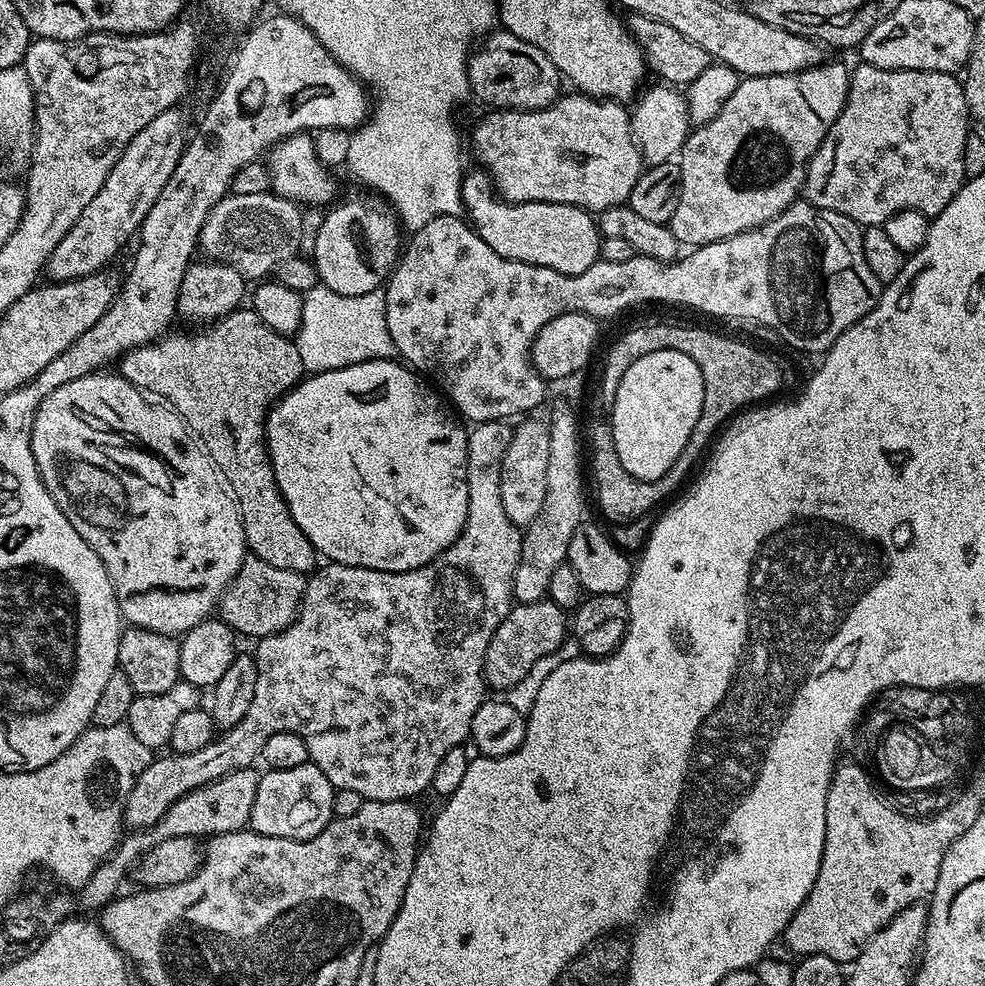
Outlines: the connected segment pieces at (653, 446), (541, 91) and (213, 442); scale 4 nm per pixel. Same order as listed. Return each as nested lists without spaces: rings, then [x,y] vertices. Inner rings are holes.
[[[669,348],[642,354],[642,358],[622,374],[610,406],[618,462],[638,480],[663,481],[691,438],[705,399],[702,370],[698,370],[698,362],[694,362],[690,354]]]
[[[493,30],[479,41],[478,47],[468,57],[468,86],[473,97],[477,96],[492,110],[515,110],[517,112],[533,112],[550,106],[561,95],[562,77],[560,71],[546,58],[546,54],[538,46],[530,46],[522,38],[507,30]]]
[[[248,306],[237,308],[229,316],[215,321],[207,330],[196,330],[193,336],[172,335],[165,334],[152,344],[143,344],[133,352],[127,352],[119,361],[119,375],[134,387],[167,402],[172,411],[184,419],[189,432],[202,445],[214,466],[218,466],[232,493],[236,495],[244,523],[247,551],[262,558],[262,562],[270,562],[270,566],[278,570],[311,573],[318,564],[316,547],[310,538],[306,538],[306,534],[302,534],[302,529],[298,522],[294,522],[286,506],[274,478],[266,439],[268,412],[272,405],[300,383],[305,375],[295,339],[270,330],[270,326],[266,326],[266,322],[262,322],[262,318],[258,318],[258,314]]]

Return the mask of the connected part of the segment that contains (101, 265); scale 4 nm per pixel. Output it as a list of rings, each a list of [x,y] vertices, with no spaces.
[[[179,107],[162,110],[162,114],[158,114],[150,126],[142,126],[126,150],[122,150],[106,182],[102,182],[102,190],[94,194],[90,206],[82,210],[78,222],[74,222],[62,242],[58,242],[54,254],[50,254],[46,272],[52,275],[49,277],[53,281],[77,280],[92,272],[107,269],[116,251],[131,236],[133,239],[139,233],[141,222],[146,214],[150,214],[150,206],[158,202],[162,186],[170,182],[170,174],[174,174],[174,166],[178,166],[180,155],[184,153],[186,132],[184,136],[184,116],[180,111]]]

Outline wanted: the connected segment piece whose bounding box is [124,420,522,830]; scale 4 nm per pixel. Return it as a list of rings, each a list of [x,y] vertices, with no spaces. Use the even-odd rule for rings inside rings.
[[[502,420],[482,422],[468,432],[468,449],[466,450],[468,517],[462,526],[462,534],[458,534],[456,541],[442,554],[438,554],[438,558],[434,558],[429,564],[418,570],[406,570],[405,572],[383,572],[373,568],[328,562],[323,565],[325,568],[323,566],[317,567],[307,577],[304,585],[304,597],[292,624],[286,626],[281,632],[259,637],[257,644],[260,645],[254,649],[258,666],[258,682],[254,689],[254,702],[250,702],[250,710],[246,710],[246,718],[242,718],[242,722],[238,722],[232,728],[221,731],[209,744],[202,746],[202,750],[198,750],[194,754],[172,752],[167,754],[168,756],[157,755],[152,764],[146,766],[146,770],[142,770],[142,774],[136,777],[134,786],[128,795],[128,801],[124,807],[124,824],[129,829],[153,828],[162,818],[162,814],[166,814],[166,810],[170,810],[170,806],[174,806],[174,802],[178,802],[178,798],[230,774],[234,770],[253,767],[260,760],[260,751],[262,746],[266,746],[266,738],[283,732],[298,734],[298,738],[302,738],[302,742],[306,742],[309,761],[314,766],[318,766],[318,770],[322,770],[322,774],[326,774],[326,778],[330,778],[333,788],[341,793],[353,792],[354,795],[360,796],[361,801],[406,800],[412,802],[417,799],[415,796],[422,795],[424,791],[427,793],[431,789],[434,773],[442,762],[443,756],[449,750],[461,747],[471,737],[474,714],[478,714],[478,706],[483,704],[486,699],[486,685],[484,683],[486,646],[490,646],[490,638],[494,634],[494,630],[498,630],[502,618],[506,618],[506,614],[514,606],[512,583],[514,582],[514,570],[520,565],[522,532],[506,516],[506,509],[502,506],[502,490],[500,489],[502,458],[506,454],[506,446],[511,437],[512,428]]]

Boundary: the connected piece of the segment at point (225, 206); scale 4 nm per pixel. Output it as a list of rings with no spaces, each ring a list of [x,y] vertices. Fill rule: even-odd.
[[[271,190],[262,194],[223,196],[212,207],[202,226],[199,251],[204,251],[203,255],[209,260],[234,266],[249,281],[259,281],[285,259],[297,255],[300,247],[299,231],[302,229],[301,213],[301,205]]]

